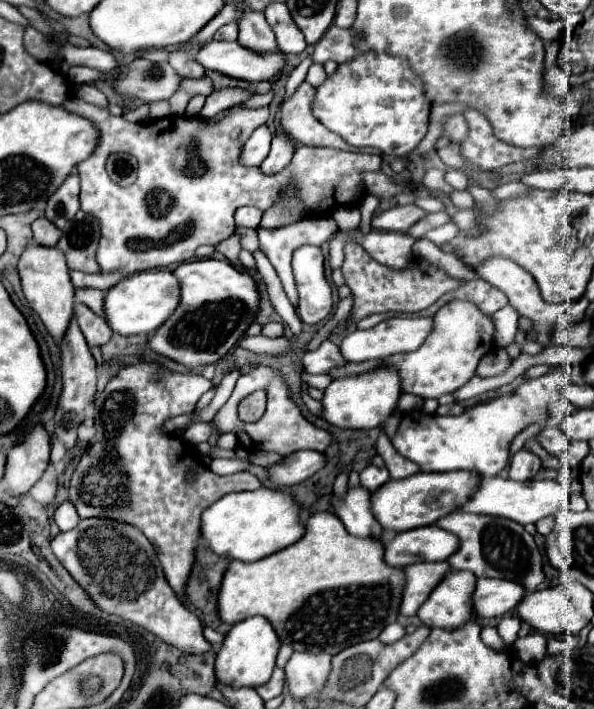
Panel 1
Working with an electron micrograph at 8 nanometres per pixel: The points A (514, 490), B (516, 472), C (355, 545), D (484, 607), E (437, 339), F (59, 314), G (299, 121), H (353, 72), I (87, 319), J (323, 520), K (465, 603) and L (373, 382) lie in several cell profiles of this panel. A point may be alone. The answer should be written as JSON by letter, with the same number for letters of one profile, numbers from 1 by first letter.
{"A":1,"B":2,"C":3,"D":4,"E":5,"F":6,"G":7,"H":8,"I":9,"J":3,"K":10,"L":11}

